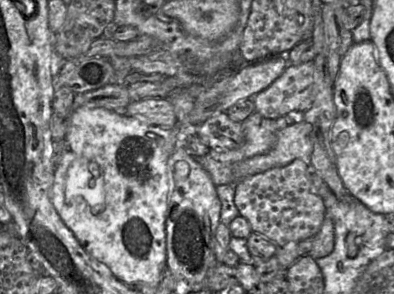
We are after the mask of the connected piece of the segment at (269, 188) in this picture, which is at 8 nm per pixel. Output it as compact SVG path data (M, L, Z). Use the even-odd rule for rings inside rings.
M295 159L289 164L245 177L234 184L234 202L239 215L247 219L252 232L281 248L290 242L313 238L321 228L326 208L320 196L312 192L307 176L309 162Z

